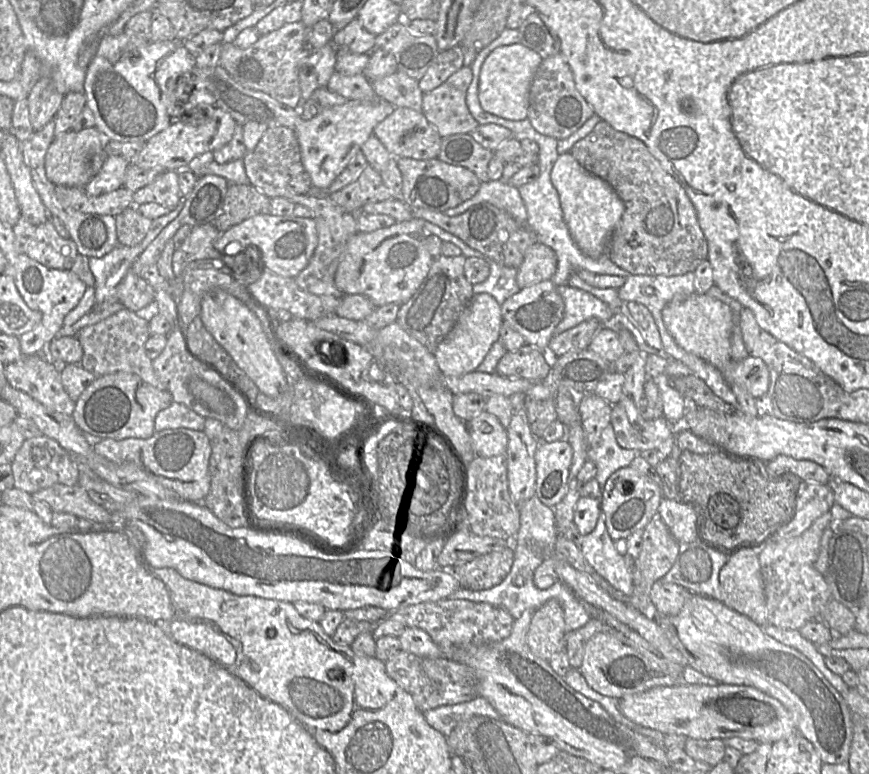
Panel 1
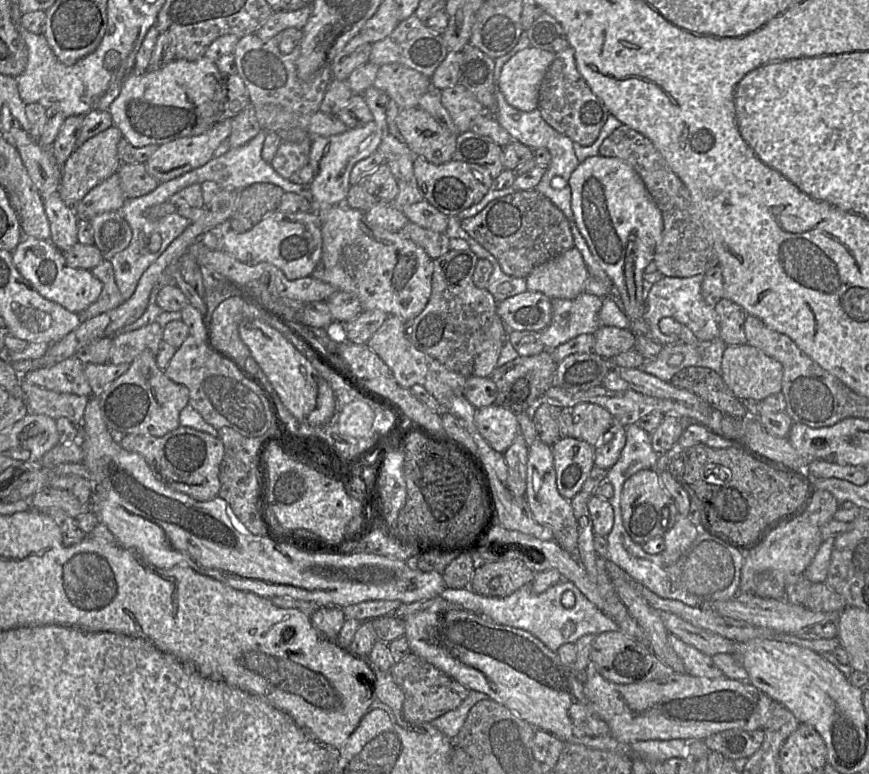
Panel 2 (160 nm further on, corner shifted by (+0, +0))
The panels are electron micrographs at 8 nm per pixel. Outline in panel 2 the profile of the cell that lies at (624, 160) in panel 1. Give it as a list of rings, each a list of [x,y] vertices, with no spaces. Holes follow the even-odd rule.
[[[621,125],[602,142],[599,156],[618,158],[632,166],[659,208],[663,232],[653,259],[658,272],[665,277],[690,278],[704,275],[718,266],[713,239],[702,224],[689,190],[648,138],[626,125]]]

